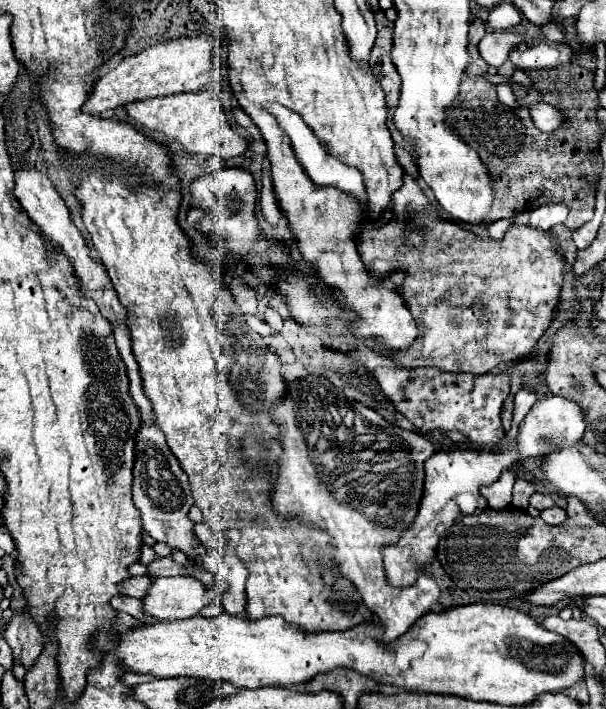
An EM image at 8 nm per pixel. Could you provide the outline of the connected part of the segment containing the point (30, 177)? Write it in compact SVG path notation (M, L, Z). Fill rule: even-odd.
M19 168L15 172L15 192L17 200L21 202L23 210L27 212L27 216L37 224L37 228L55 244L61 248L61 252L67 256L67 260L73 264L73 272L75 272L75 278L79 282L79 292L83 298L91 298L95 300L95 304L99 306L99 312L101 316L105 316L105 320L109 320L113 326L115 324L125 324L125 318L127 318L127 312L125 308L121 306L117 294L115 294L115 288L105 272L105 268L95 262L91 258L91 252L83 240L83 236L79 234L79 230L75 228L75 224L71 222L71 216L69 216L69 210L63 202L63 198L57 194L57 190L53 188L51 180L37 172L37 170L25 170L25 168Z

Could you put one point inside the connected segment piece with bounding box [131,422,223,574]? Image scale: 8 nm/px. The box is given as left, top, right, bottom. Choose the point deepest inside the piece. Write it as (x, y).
(161, 493)

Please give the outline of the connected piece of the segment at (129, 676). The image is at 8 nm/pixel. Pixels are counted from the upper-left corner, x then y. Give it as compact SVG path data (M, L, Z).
M125 672L123 678L121 678L121 682L123 682L125 686L135 686L135 684L151 682L156 679L158 678L149 674L133 674L133 672Z

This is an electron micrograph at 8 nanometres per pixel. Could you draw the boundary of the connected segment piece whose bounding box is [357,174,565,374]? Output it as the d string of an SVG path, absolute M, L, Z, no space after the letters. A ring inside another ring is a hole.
M405 174L403 178L403 186L393 194L393 214L395 218L389 220L389 224L381 226L381 228L367 228L367 230L361 230L357 234L357 250L359 250L359 256L369 272L371 278L375 280L381 280L381 278L387 278L391 276L393 272L403 272L405 274L405 280L399 288L403 300L405 300L405 306L407 310L411 312L415 324L417 324L417 330L419 330L419 336L413 340L413 344L407 348L407 350L387 350L387 348L381 348L381 344L375 340L375 338L369 338L365 340L365 344L369 348L373 348L377 354L383 354L387 358L391 358L393 362L405 366L405 368L413 368L413 366L435 366L435 368L441 368L445 372L473 372L473 374L481 374L481 372L491 372L493 368L501 366L503 362L509 362L509 360L515 360L515 358L523 358L527 354L531 354L531 350L535 348L535 344L539 342L539 338L545 334L545 330L549 328L551 320L553 320L553 314L555 314L555 308L557 308L557 302L559 302L559 292L561 292L561 286L563 286L563 274L565 274L565 254L561 252L559 248L559 238L547 230L543 232L541 228L533 228L533 226L521 226L521 224L513 224L509 226L509 230L505 232L505 236L501 240L493 240L493 238L477 238L473 232L461 228L459 224L451 222L451 220L445 220L445 218L439 218L437 214L437 208L429 202L429 198L425 196L419 180L415 174Z

